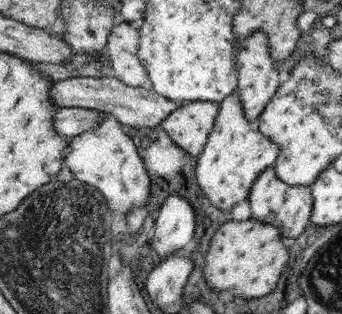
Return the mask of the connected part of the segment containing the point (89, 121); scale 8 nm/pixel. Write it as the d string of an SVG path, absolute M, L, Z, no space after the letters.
M82 107L56 108L53 129L57 135L71 138L93 129L102 121L102 112Z

